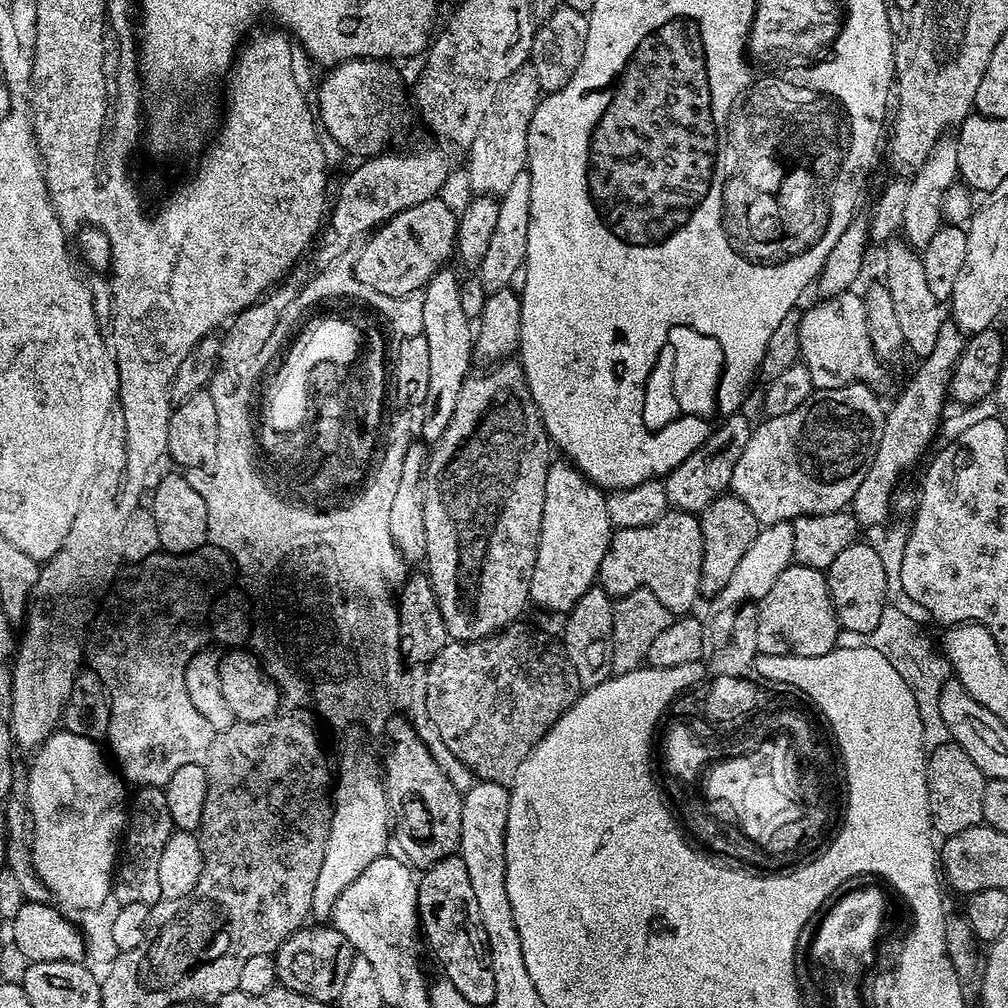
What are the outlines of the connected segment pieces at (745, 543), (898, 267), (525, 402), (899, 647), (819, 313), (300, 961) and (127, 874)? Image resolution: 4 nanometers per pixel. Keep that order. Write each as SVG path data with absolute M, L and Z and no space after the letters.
M725 494L710 502L710 506L706 506L706 510L699 513L699 518L704 538L700 591L705 597L715 598L726 586L726 582L730 582L730 577L742 562L746 550L750 550L754 538L758 538L762 525L758 518L754 518L750 506L746 506L746 502L742 502L742 498L735 494Z
M892 240L887 243L886 276L884 283L891 292L894 310L897 313L898 322L901 323L902 336L905 347L917 355L918 358L926 357L934 350L938 340L938 331L944 323L942 317L942 304L934 298L934 294L927 285L925 270L922 269L919 253L905 241Z
M512 358L503 362L493 363L489 368L492 368L489 372L478 373L479 371L477 371L475 374L470 374L466 378L466 382L462 386L462 391L458 393L458 406L454 406L454 418L450 418L450 426L446 426L446 434L442 434L442 438L431 445L428 469L424 475L424 521L426 522L426 550L424 551L424 560L426 561L426 565L428 564L426 575L434 586L434 592L439 600L440 609L442 610L442 616L446 622L446 630L452 640L480 640L483 636L493 636L494 633L501 632L503 628L507 628L509 624L517 623L523 617L520 615L523 614L524 607L529 607L530 578L534 578L534 562L538 558L538 542L540 541L540 531L542 530L542 506L546 506L546 474L548 473L549 464L553 463L554 460L554 455L552 456L552 452L554 453L554 445L548 438L548 431L542 422L542 414L530 394L530 386L526 380L524 368Z
M885 607L882 622L874 626L872 632L854 632L847 637L849 648L873 648L878 654L892 663L894 670L902 674L902 678L912 687L916 699L920 701L920 710L924 718L924 739L929 749L939 744L949 743L950 737L946 730L946 722L942 722L940 713L940 690L946 679L946 664L939 655L932 653L932 640L923 632L924 628L907 614L903 607Z
M849 290L837 296L821 299L819 302L821 304L814 305L800 318L800 360L808 367L813 389L837 388L859 383L869 386L879 385L882 361L876 355L876 350L870 340L863 295L859 291L856 293L856 290Z
M331 926L320 928L308 944L300 944L296 948L295 939L282 942L282 946L274 953L276 957L276 978L281 988L290 988L293 992L314 998L318 1002L331 1005L339 1001L342 986L346 982L346 974L350 971L350 962L354 955L352 943Z
M140 786L130 796L130 823L122 840L122 851L118 856L118 867L114 872L111 895L119 904L142 902L156 904L161 900L162 886L158 883L158 861L162 850L174 831L170 810L166 807L166 794L160 786Z

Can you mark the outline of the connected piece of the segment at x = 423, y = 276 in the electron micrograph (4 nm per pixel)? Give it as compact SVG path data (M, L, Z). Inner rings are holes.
M433 198L431 200L427 200L426 202L418 202L418 206L410 206L406 210L402 210L396 216L392 216L389 220L387 220L385 224L379 225L379 227L377 227L375 231L373 231L371 235L369 235L367 239L361 243L359 251L356 252L354 256L354 269L356 276L358 279L361 279L362 282L366 283L367 286L372 286L374 290L378 290L379 293L395 298L405 298L410 296L412 292L421 291L424 285L427 284L428 279L434 275L434 273L439 272L441 268L445 267L445 265L449 263L448 259L453 259L456 250L457 219L457 213L455 211L452 213L451 206L444 201L444 198Z

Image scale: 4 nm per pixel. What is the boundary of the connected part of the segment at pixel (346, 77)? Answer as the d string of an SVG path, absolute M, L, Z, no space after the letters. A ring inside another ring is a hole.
M380 58L343 60L327 69L317 85L316 110L323 131L356 158L381 155L391 145L396 119L404 112L400 76L388 64Z

